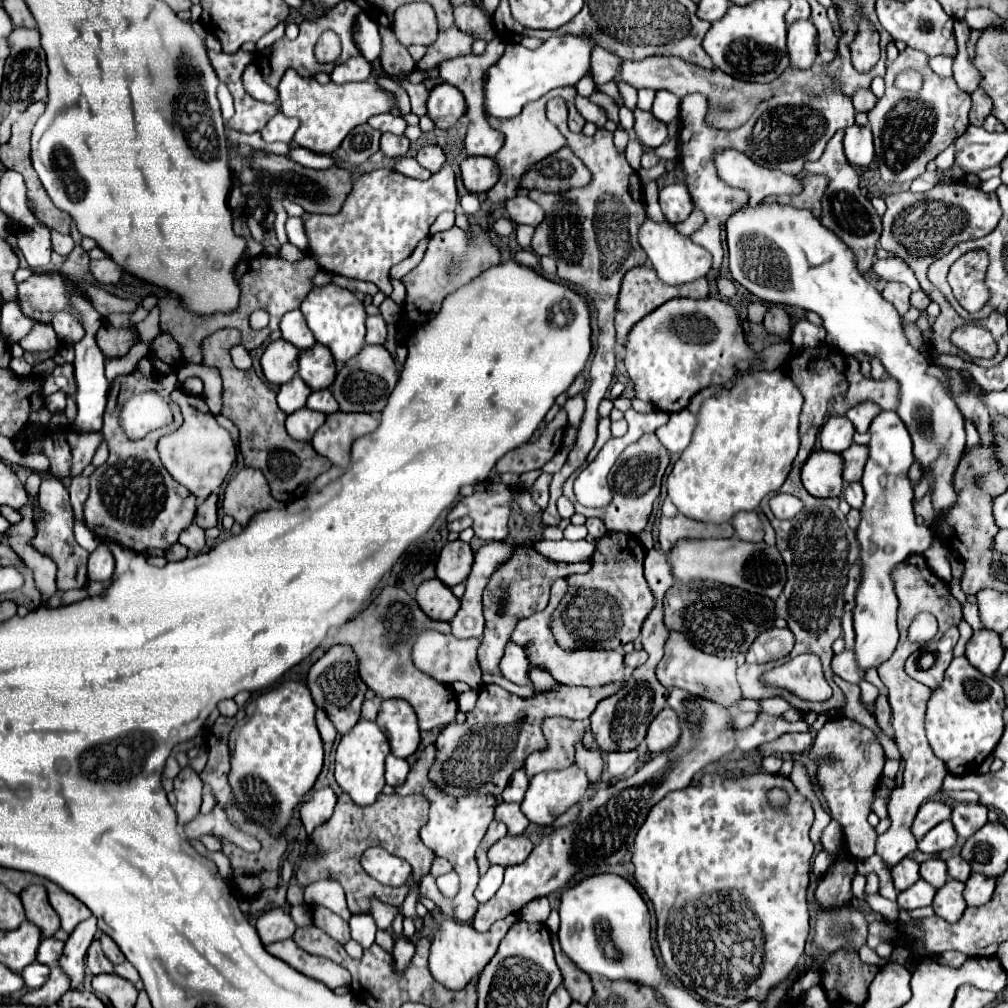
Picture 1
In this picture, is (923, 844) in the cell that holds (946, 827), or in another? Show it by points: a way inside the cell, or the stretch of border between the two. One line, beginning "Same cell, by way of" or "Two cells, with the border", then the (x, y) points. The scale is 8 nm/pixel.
Same cell, by way of (934, 833)

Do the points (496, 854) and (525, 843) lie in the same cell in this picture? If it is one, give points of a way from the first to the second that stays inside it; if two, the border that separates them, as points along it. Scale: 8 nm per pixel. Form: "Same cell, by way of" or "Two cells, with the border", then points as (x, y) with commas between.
Same cell, by way of (512, 854)

